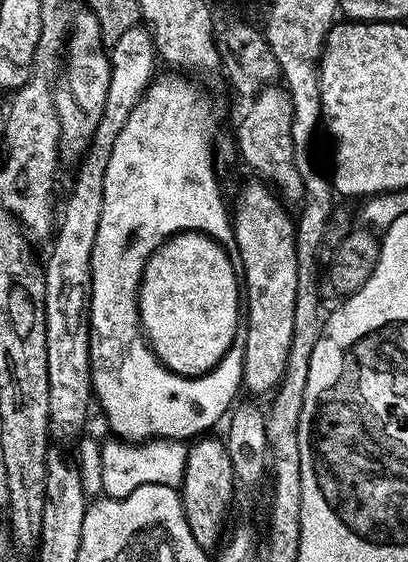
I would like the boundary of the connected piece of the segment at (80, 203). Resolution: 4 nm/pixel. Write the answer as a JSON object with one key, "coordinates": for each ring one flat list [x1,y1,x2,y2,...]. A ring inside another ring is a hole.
{"coordinates":[[138,25,127,29,119,41,108,48,109,83,107,102,103,117,87,152,80,160,81,169,75,179,73,189,63,211,63,217,52,240,53,247,48,261,45,261,44,287,44,327,47,329,47,375,48,411,50,432,54,438,76,440,82,434,87,419,89,403,92,404,92,383,90,381,90,259,94,251,95,235,98,232,99,218,103,207,103,177,111,150,131,109,142,97,155,78,159,56,153,43,153,32,148,26]]}

